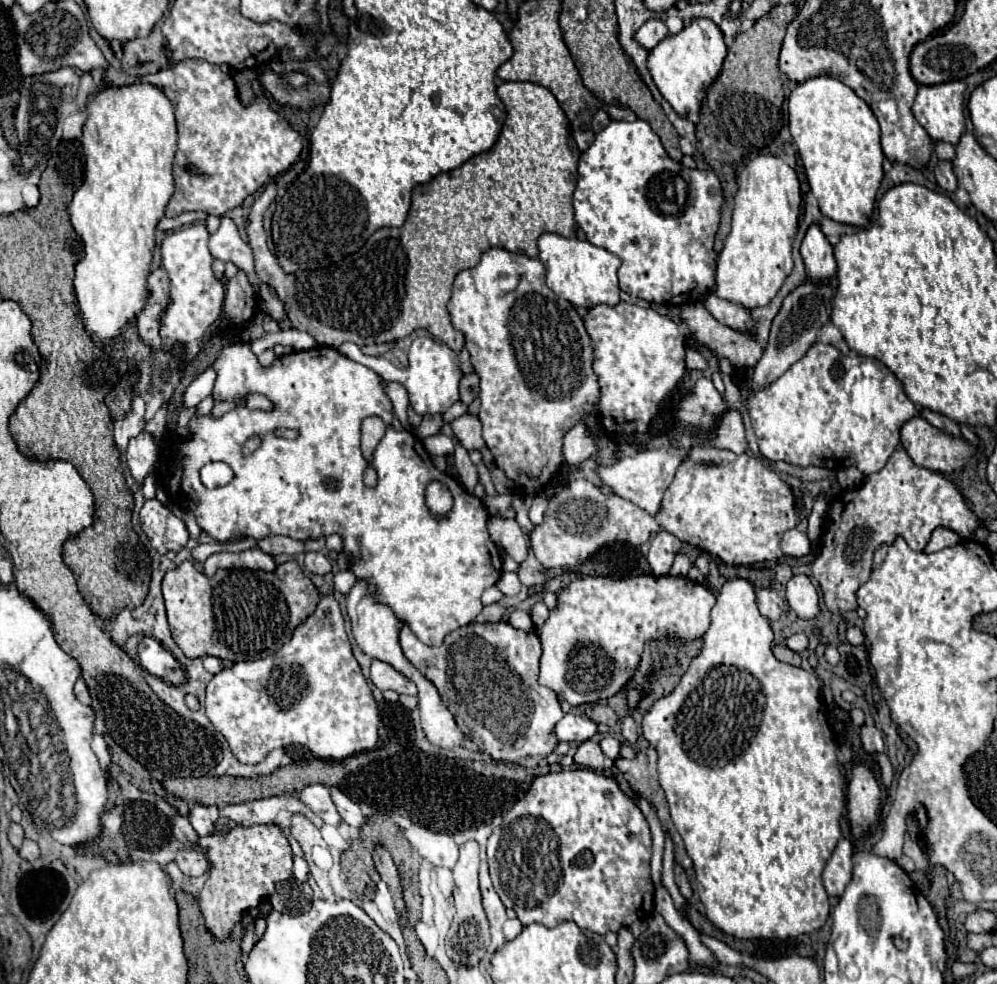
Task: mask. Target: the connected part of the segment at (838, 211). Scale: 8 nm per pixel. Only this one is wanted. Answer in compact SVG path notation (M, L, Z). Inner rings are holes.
M814 77L808 79L806 83L800 83L788 97L788 109L790 109L790 133L802 155L806 177L814 197L820 203L822 215L844 225L866 227L874 215L876 193L884 177L880 127L874 113L870 111L866 101L862 101L850 87L846 87L842 81L834 77Z

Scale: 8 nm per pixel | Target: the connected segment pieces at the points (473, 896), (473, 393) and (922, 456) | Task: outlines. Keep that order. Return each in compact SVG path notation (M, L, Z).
M466 841L460 845L460 859L454 865L454 905L456 905L456 915L452 921L452 927L448 931L446 939L446 951L448 957L454 963L460 963L464 967L476 967L486 953L490 945L490 933L488 933L488 919L482 909L480 901L480 887L478 887L478 843L476 841Z
M476 373L464 375L464 377L460 379L460 401L462 401L462 403L470 405L470 401L472 401L474 397L478 397L478 391L480 391L478 381L480 381L480 379L478 379Z
M916 417L916 419L910 419L908 423L902 425L900 429L900 447L906 449L906 453L910 455L910 459L920 465L920 467L926 467L930 471L944 471L944 473L952 473L952 471L962 471L966 467L966 463L972 459L974 461L974 455L976 455L976 449L974 445L970 445L968 441L964 439L958 439L958 437L952 437L936 427L932 427L926 419L922 417Z

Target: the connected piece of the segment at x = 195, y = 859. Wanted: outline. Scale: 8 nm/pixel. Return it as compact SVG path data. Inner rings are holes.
M236 825L222 835L202 837L200 849L184 849L176 855L176 863L186 875L204 873L208 861L212 861L212 869L208 885L204 885L200 895L200 909L208 931L218 939L226 939L242 913L266 899L276 889L278 881L292 877L292 849L276 825ZM202 849L208 851L202 853Z

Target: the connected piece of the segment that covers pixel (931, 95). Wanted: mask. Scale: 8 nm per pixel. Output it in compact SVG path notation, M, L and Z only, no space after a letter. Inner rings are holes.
M964 81L920 85L912 113L934 141L956 145L964 133Z

